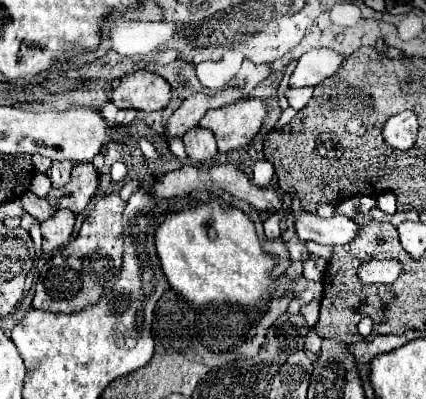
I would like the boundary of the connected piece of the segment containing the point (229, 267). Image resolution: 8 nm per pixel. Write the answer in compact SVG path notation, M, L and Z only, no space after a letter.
M210 198L206 202L198 202L194 208L168 214L164 222L156 228L154 238L156 238L156 252L160 258L160 266L168 278L170 288L176 290L190 304L194 306L228 304L228 306L246 308L274 300L278 278L272 276L270 272L278 266L278 258L262 250L252 218L242 210L222 202L220 198Z

